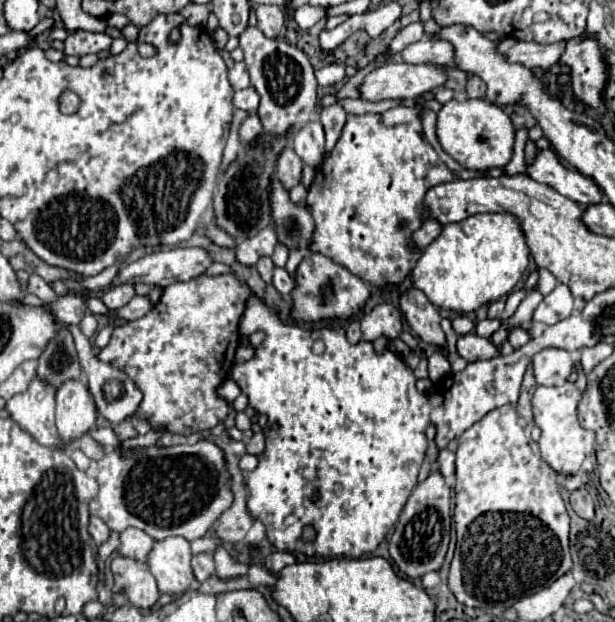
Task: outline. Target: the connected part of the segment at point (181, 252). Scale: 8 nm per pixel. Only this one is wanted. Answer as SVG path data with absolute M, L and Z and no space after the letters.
M174 247L174 249L166 249L166 251L158 251L158 253L150 253L140 257L138 261L126 265L114 279L112 285L118 283L150 283L150 285L160 285L166 287L174 281L190 281L202 273L206 273L206 269L212 265L212 257L206 249L202 247Z

